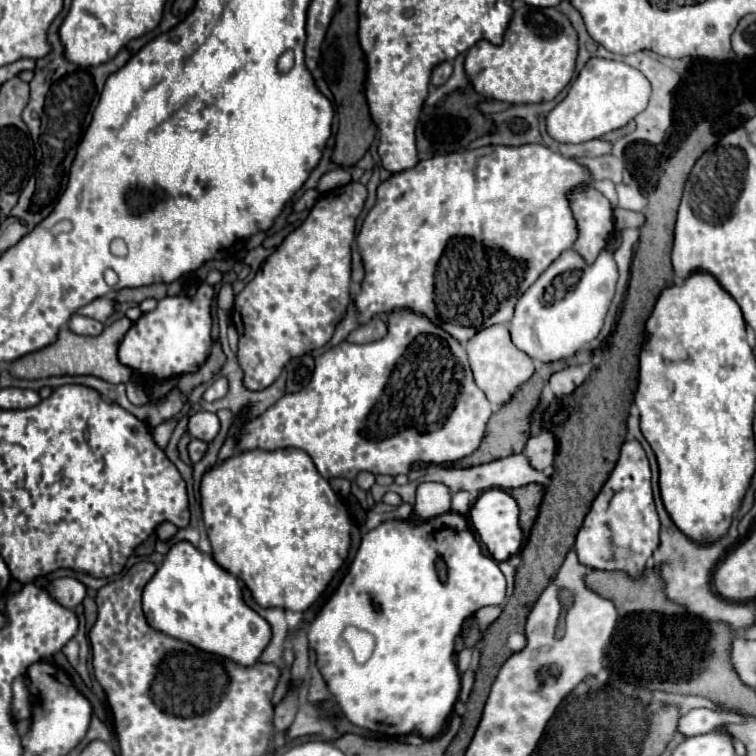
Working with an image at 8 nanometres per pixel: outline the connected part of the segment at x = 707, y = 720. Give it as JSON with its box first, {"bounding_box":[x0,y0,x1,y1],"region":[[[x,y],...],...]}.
{"bounding_box":[677,708,733,736],"region":[[[693,708],[685,716],[679,718],[677,730],[683,732],[685,736],[697,736],[697,734],[711,732],[717,726],[729,724],[729,722],[733,722],[731,712],[717,712],[717,710],[709,710],[709,708]]]}

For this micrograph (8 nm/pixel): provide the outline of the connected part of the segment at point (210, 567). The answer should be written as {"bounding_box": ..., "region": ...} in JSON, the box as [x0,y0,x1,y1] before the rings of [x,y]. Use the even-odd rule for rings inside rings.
{"bounding_box":[143,542,271,666],"region":[[[177,542],[165,556],[153,580],[145,586],[143,612],[147,616],[149,626],[167,636],[179,638],[203,652],[231,658],[231,662],[235,664],[253,666],[257,664],[259,654],[263,654],[263,650],[267,648],[267,642],[271,640],[271,626],[267,626],[267,620],[263,620],[255,610],[251,610],[241,596],[243,594],[237,584],[237,578],[231,576],[227,570],[223,570],[209,554],[203,554],[189,542]]]}

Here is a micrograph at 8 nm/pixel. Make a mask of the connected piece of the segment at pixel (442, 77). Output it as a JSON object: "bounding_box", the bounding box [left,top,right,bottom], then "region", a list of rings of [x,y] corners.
{"bounding_box":[431,62,453,86],"region":[[[441,62],[435,70],[433,70],[433,74],[431,74],[431,84],[433,86],[443,86],[447,80],[449,80],[449,76],[451,76],[451,72],[453,72],[453,66],[451,66],[451,62]]]}

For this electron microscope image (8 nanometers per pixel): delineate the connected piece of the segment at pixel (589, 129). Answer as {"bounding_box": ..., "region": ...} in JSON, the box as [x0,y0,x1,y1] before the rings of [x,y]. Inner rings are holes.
{"bounding_box":[547,58,651,144],"region":[[[591,58],[571,84],[563,102],[547,114],[547,132],[557,142],[579,144],[599,138],[615,128],[625,126],[647,108],[651,96],[651,82],[637,68],[605,58]]]}

